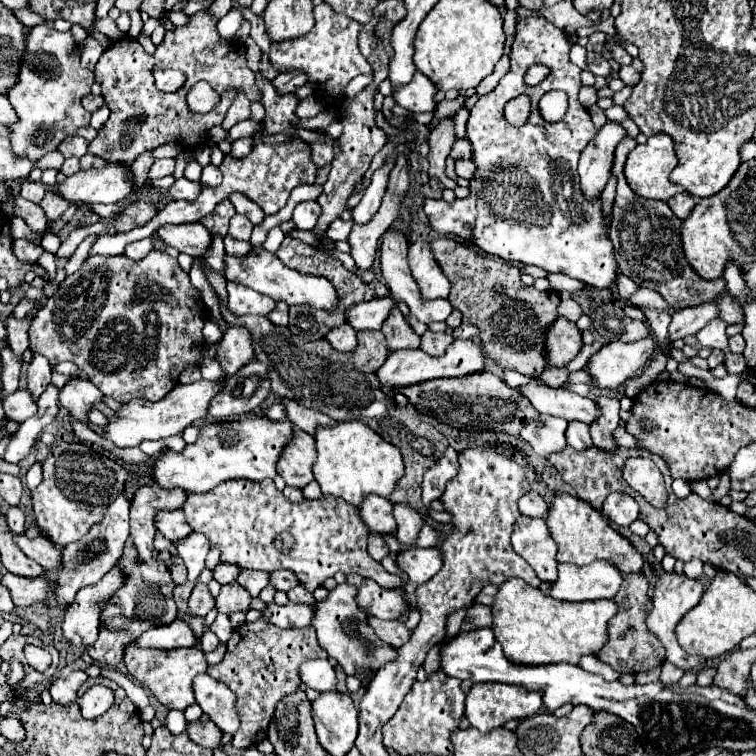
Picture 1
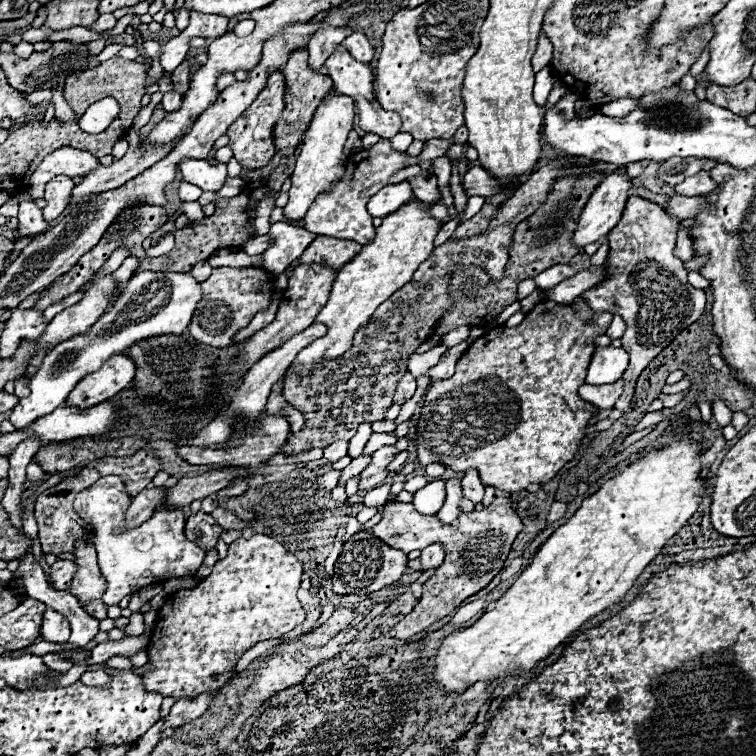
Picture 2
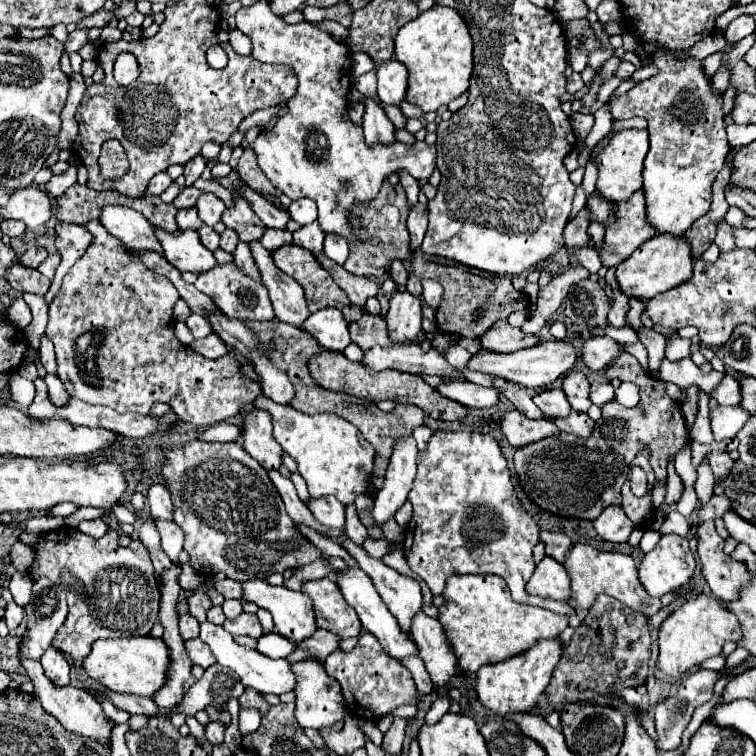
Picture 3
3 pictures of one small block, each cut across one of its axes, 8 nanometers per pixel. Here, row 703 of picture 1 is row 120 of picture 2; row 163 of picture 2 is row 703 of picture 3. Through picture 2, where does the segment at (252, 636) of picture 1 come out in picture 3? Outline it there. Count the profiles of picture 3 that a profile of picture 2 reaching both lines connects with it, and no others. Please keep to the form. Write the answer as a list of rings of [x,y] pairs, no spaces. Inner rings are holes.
[[[246,688],[244,694],[238,698],[240,700],[240,708],[256,708],[262,716],[270,710],[270,704],[264,700],[264,696],[254,690],[254,688]]]

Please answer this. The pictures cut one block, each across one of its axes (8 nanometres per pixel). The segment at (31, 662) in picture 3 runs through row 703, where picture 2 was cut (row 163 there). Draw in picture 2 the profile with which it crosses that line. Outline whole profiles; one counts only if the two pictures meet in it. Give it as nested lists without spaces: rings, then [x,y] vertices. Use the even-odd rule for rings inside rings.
[[[62,146],[54,152],[50,152],[40,162],[40,166],[34,170],[34,174],[30,176],[28,192],[32,194],[34,199],[43,199],[44,186],[52,176],[58,176],[58,174],[66,174],[70,178],[86,176],[96,166],[98,166],[98,158],[92,156],[90,152],[76,150],[76,148],[70,148],[70,146]]]

